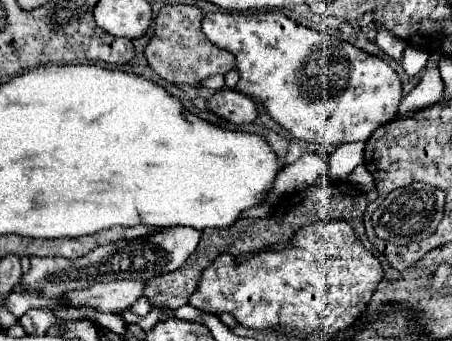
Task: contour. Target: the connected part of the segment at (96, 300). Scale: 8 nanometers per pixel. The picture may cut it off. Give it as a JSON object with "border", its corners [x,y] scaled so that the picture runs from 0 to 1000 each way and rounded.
{"border":[[[261,818],[235,830],[208,830],[190,848],[146,853],[142,883],[155,900],[204,900],[226,918],[265,918],[288,906],[301,877],[314,871],[319,824],[310,818]]]}

